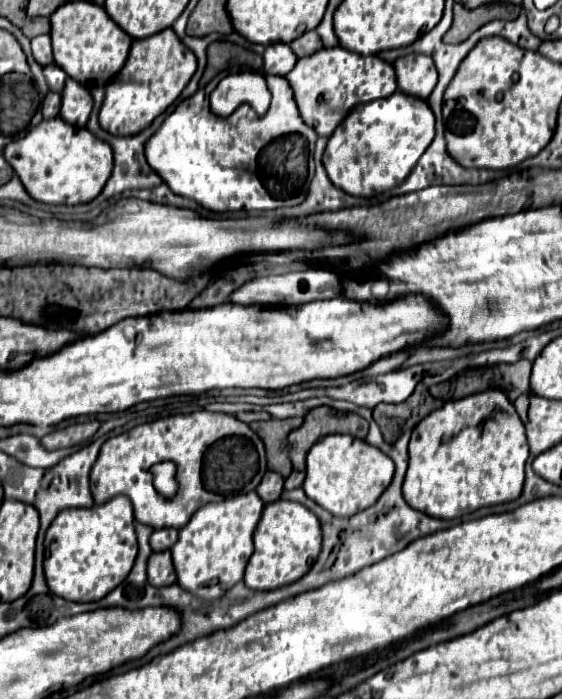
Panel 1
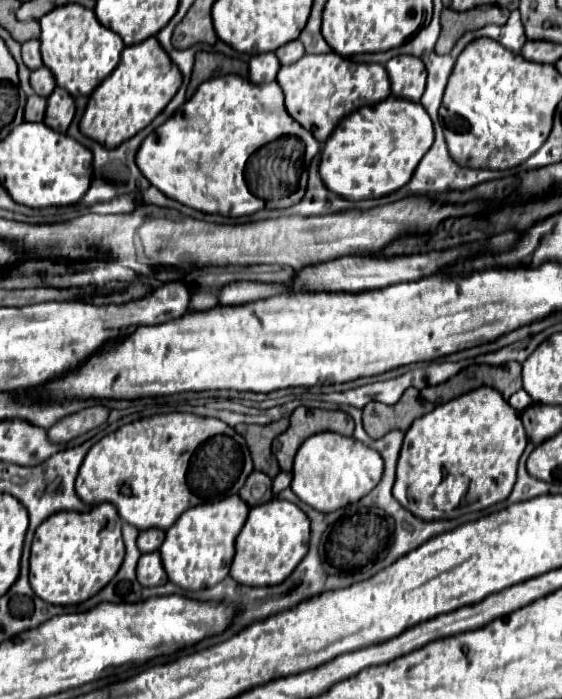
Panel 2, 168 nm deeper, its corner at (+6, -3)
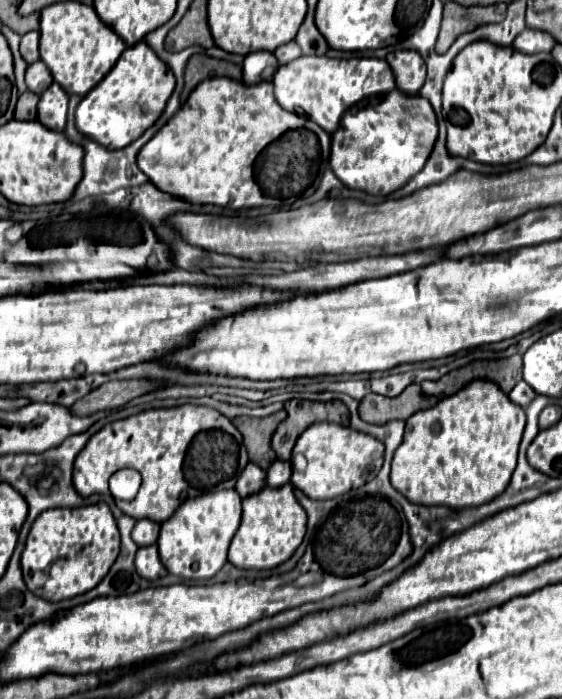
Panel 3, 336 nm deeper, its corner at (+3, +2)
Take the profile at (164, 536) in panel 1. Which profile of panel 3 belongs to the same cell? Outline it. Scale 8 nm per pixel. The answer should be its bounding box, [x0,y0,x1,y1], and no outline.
[132,520,160,546]

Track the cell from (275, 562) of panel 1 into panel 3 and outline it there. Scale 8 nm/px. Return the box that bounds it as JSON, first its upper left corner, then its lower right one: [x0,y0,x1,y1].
[228,486,306,570]

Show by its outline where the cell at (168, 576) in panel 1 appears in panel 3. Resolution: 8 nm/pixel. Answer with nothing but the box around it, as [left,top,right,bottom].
[136,544,168,580]

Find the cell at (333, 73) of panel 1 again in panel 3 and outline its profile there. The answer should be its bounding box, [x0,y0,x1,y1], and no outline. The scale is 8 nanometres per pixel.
[274,56,394,134]

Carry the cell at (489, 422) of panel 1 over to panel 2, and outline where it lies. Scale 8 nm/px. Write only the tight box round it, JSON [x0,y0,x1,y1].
[393,387,527,521]

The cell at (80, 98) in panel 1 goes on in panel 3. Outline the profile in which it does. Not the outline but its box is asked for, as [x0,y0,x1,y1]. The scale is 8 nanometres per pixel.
[38,82,68,132]

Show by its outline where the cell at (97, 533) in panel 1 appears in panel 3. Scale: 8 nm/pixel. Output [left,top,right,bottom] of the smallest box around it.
[22,504,120,602]

